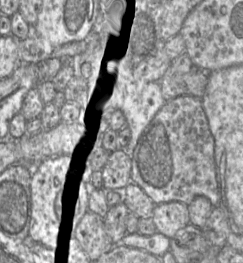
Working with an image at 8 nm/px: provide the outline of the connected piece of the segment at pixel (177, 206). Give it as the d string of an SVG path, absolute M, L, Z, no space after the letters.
M178 201L155 205L152 219L156 231L172 239L190 224L188 205Z

